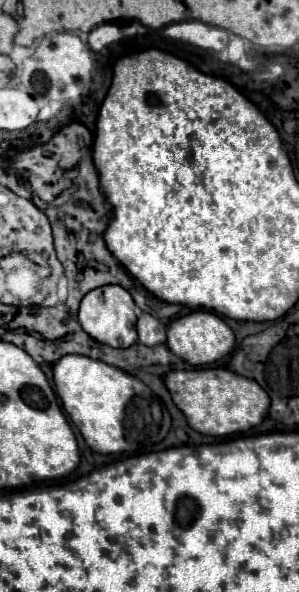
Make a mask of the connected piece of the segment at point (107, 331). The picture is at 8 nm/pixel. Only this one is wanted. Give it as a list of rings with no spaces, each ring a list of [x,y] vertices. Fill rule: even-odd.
[[[103,285],[97,287],[93,291],[89,291],[79,307],[79,323],[83,327],[83,331],[99,341],[105,343],[109,347],[121,347],[127,349],[133,343],[137,343],[137,331],[135,331],[135,301],[129,295],[129,291],[125,291],[121,285]]]

